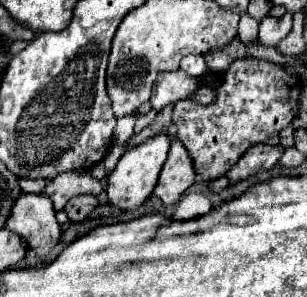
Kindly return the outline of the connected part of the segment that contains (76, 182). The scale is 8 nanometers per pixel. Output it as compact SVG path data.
M68 171L68 173L60 173L56 179L52 179L46 187L46 195L52 199L54 209L62 211L64 205L76 197L76 195L100 195L104 191L102 183L98 179L94 179L88 171Z

